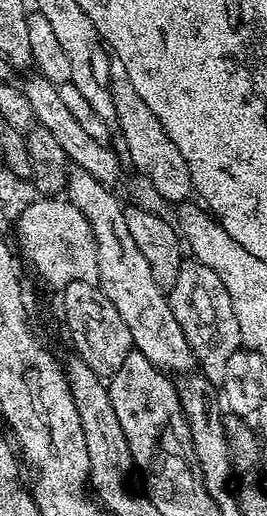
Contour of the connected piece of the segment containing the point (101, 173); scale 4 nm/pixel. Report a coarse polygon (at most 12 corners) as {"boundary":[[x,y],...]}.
{"boundary":[[21,81],[35,121],[73,167],[115,187],[120,158],[74,120],[59,86]]}

